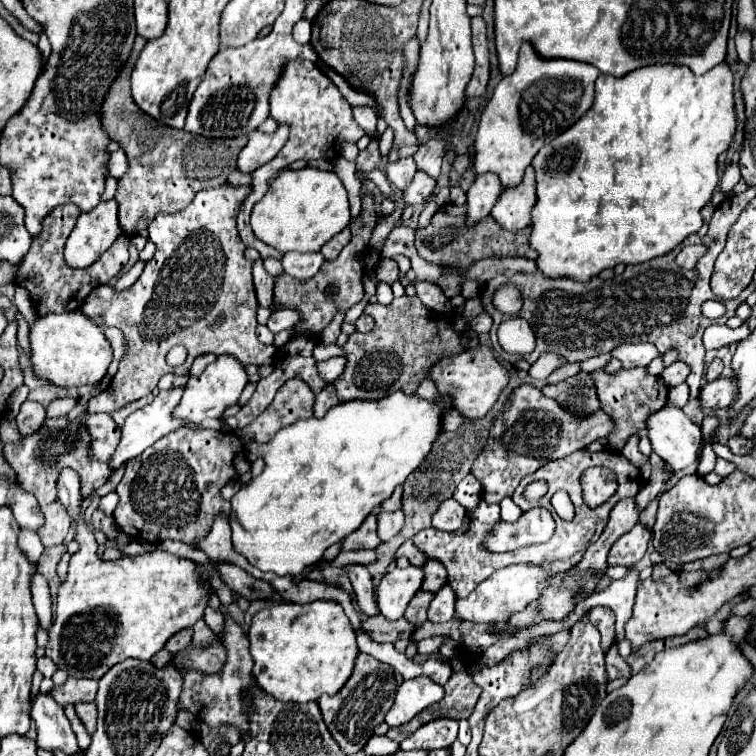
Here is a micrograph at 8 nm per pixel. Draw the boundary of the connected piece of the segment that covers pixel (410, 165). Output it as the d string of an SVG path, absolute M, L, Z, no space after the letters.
M412 157L398 159L398 161L386 165L386 177L390 179L390 183L398 191L404 191L406 185L410 185L410 179L414 177L414 173L416 173L416 167L414 167L414 159Z

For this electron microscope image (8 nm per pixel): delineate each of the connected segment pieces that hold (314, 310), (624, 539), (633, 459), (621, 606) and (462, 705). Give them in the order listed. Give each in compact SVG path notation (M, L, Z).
M366 195L362 201L362 215L358 217L358 221L350 223L352 229L352 241L342 249L342 253L338 255L336 261L326 261L322 265L322 271L318 271L318 275L314 279L308 281L296 281L290 279L288 275L282 275L276 279L274 285L274 299L278 305L282 305L284 309L296 309L302 313L302 323L296 327L296 333L302 331L310 331L310 333L322 333L322 329L332 321L336 311L348 311L352 305L360 303L364 297L364 287L362 287L362 253L368 249L368 241L376 223L376 213L374 213L374 197Z
M636 523L626 535L622 535L610 549L608 553L608 565L622 565L622 567L632 567L636 565L646 549L648 549L648 541L650 541L650 531L646 531L640 523Z
M634 434L633 436L630 436L626 445L621 450L621 453L626 457L631 464L633 464L636 467L641 467L646 463L649 458L646 457L646 459L642 459L642 454L639 452L638 449L638 443L639 443L639 437L637 434Z
M629 568L624 579L612 581L604 591L594 593L588 599L578 601L576 609L564 620L566 625L572 628L574 623L592 609L594 605L610 605L612 611L616 613L616 637L618 641L624 639L624 625L632 615L632 607L634 607L634 599L638 588L639 571Z
M458 671L450 677L450 681L444 687L444 699L428 709L424 709L420 715L416 715L410 723L394 727L388 731L388 739L404 741L408 735L414 733L414 729L422 727L424 723L438 719L438 717L450 717L450 719L464 719L470 717L474 711L474 705L480 697L482 689L472 681L466 671Z

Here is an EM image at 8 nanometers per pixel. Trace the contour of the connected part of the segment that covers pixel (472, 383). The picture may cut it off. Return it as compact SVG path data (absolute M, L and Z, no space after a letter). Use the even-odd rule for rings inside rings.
M474 347L454 357L444 357L436 365L430 367L428 379L436 383L436 389L442 397L452 399L452 407L464 417L464 419L480 419L484 417L490 407L496 403L500 391L508 383L508 371L494 359L492 349L488 347Z

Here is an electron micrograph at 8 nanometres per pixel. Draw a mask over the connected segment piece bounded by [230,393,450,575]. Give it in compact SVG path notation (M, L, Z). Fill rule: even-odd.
M394 393L380 401L340 403L322 419L300 419L278 431L270 443L248 443L247 459L261 457L266 467L232 497L230 529L234 551L244 555L260 571L276 571L276 575L296 575L308 565L318 563L330 545L356 531L370 511L388 499L394 487L404 483L418 463L422 463L432 441L442 433L440 415L448 407L450 399L438 397L438 403L428 403L414 395Z

